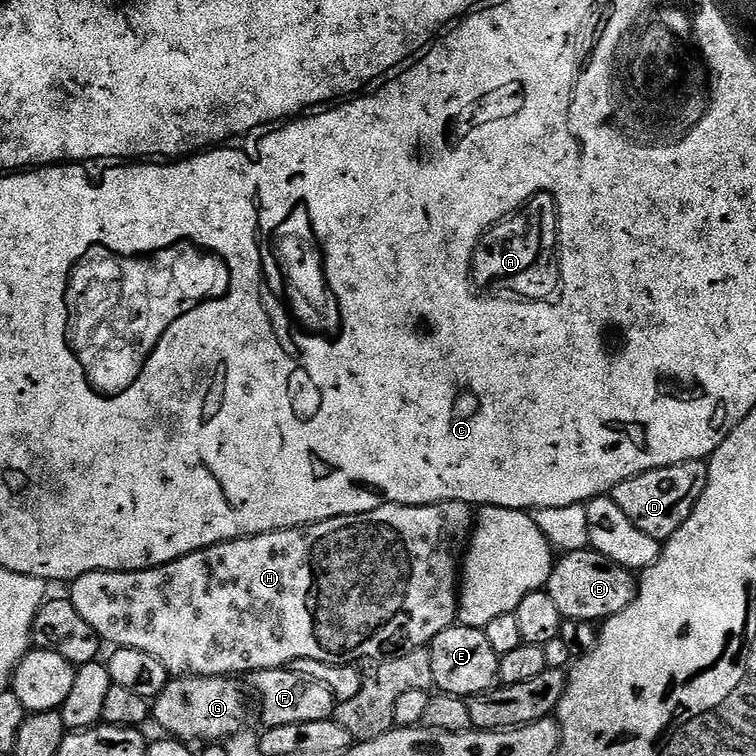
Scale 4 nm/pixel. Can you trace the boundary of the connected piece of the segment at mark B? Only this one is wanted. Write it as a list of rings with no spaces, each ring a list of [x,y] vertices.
[[[585,550],[563,553],[553,563],[546,591],[558,605],[558,614],[562,614],[564,619],[603,622],[614,614],[622,614],[622,610],[634,602],[637,587],[638,580],[633,569],[623,568],[602,554]]]

